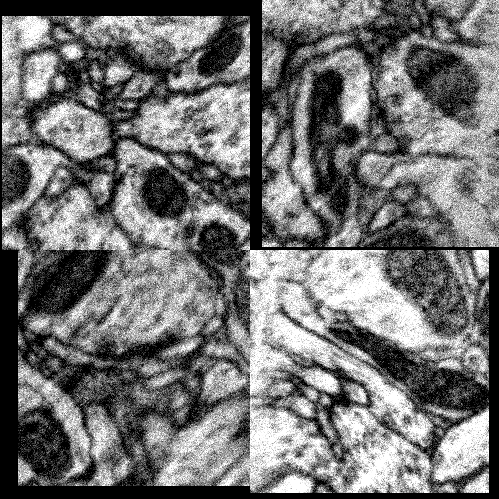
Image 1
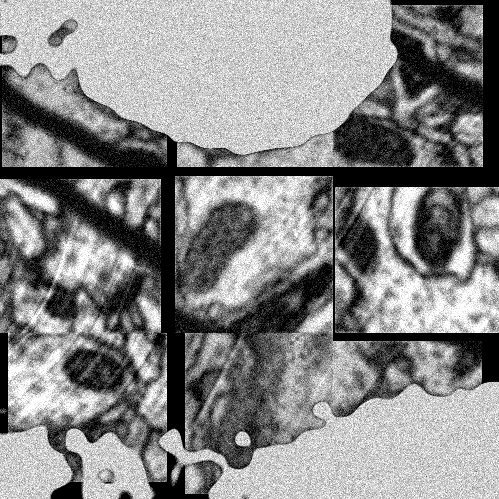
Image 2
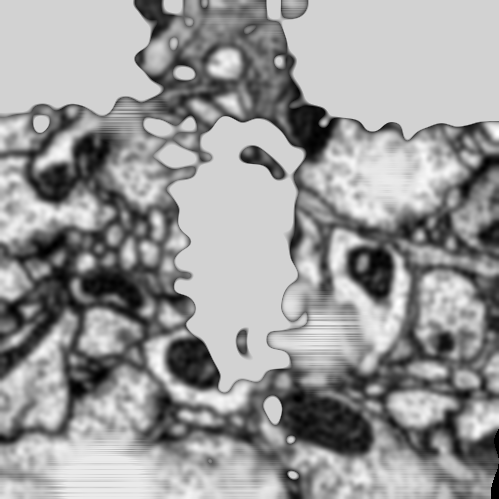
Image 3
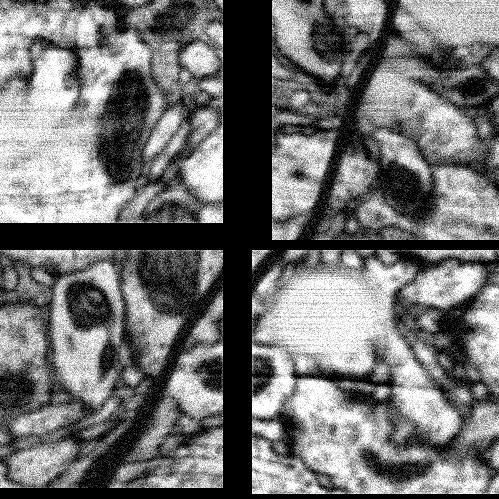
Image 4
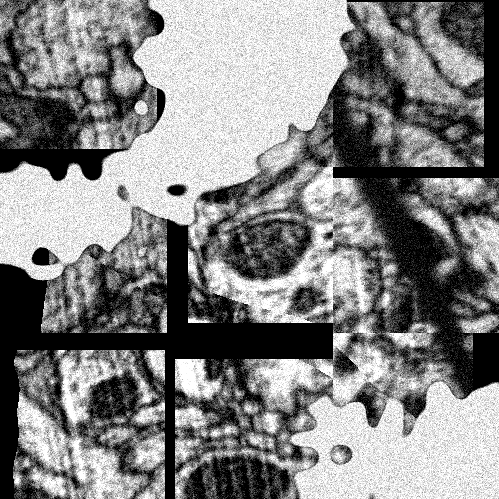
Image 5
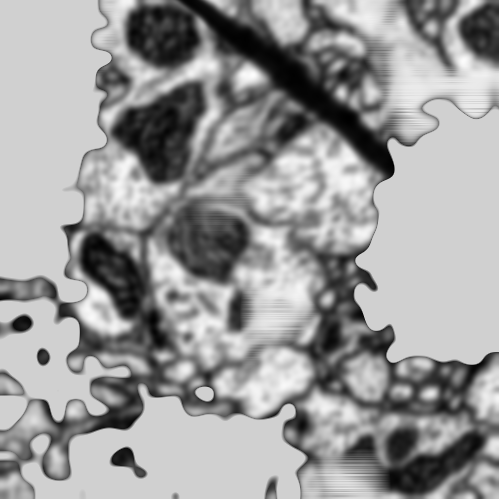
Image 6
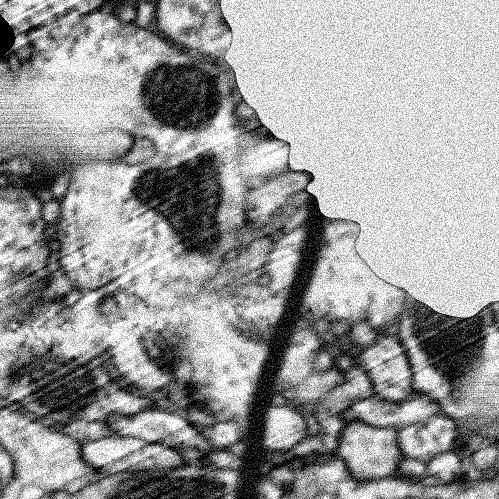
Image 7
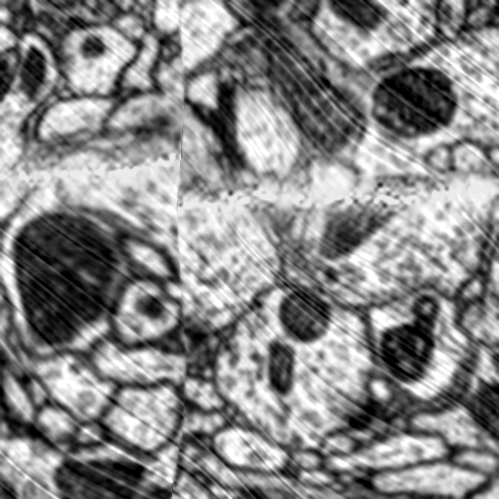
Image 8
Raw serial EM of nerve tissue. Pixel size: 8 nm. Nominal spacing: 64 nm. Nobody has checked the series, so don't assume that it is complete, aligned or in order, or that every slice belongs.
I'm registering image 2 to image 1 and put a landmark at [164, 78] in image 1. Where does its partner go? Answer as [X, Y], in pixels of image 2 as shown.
[106, 315]

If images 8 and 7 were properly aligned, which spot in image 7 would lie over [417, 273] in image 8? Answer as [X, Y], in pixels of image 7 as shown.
[121, 265]

